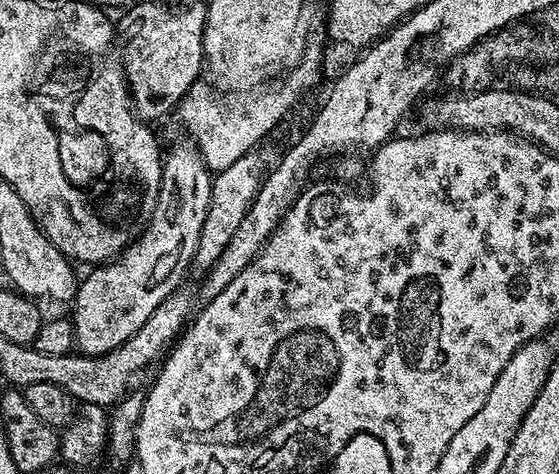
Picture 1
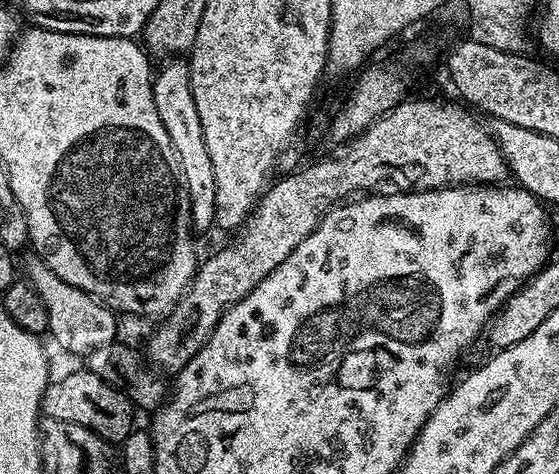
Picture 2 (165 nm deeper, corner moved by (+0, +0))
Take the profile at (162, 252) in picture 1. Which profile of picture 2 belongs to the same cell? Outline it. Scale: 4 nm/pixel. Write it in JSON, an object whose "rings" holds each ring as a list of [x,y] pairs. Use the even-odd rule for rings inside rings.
{"rings":[[[172,58],[164,64],[152,77],[152,93],[154,94],[154,106],[158,110],[158,118],[170,138],[170,142],[176,151],[176,157],[180,160],[180,169],[184,175],[184,185],[190,198],[190,214],[192,226],[197,233],[210,229],[216,223],[216,203],[214,202],[214,166],[210,166],[210,154],[206,154],[206,138],[202,138],[202,118],[198,118],[198,106],[194,106],[194,94],[192,93],[192,74],[187,63],[183,59]]]}

